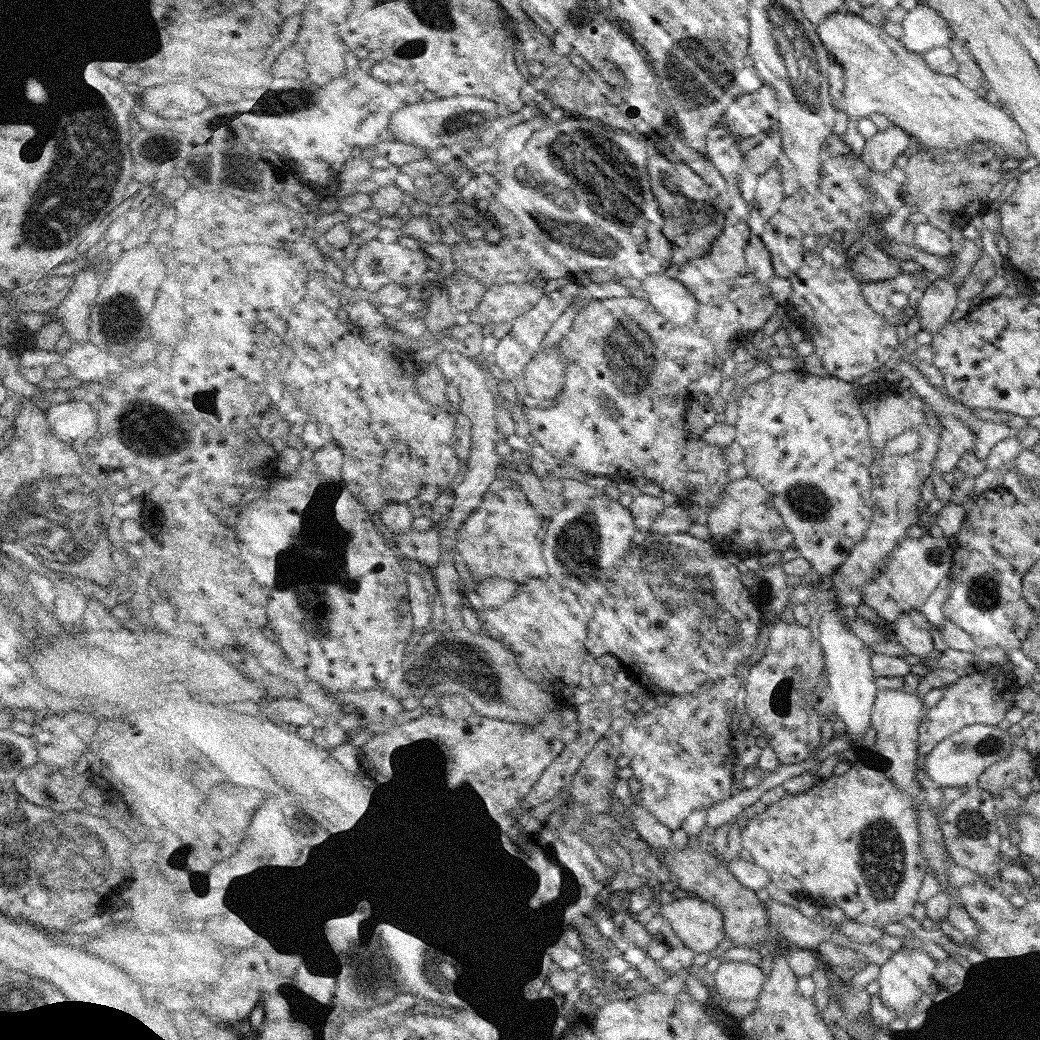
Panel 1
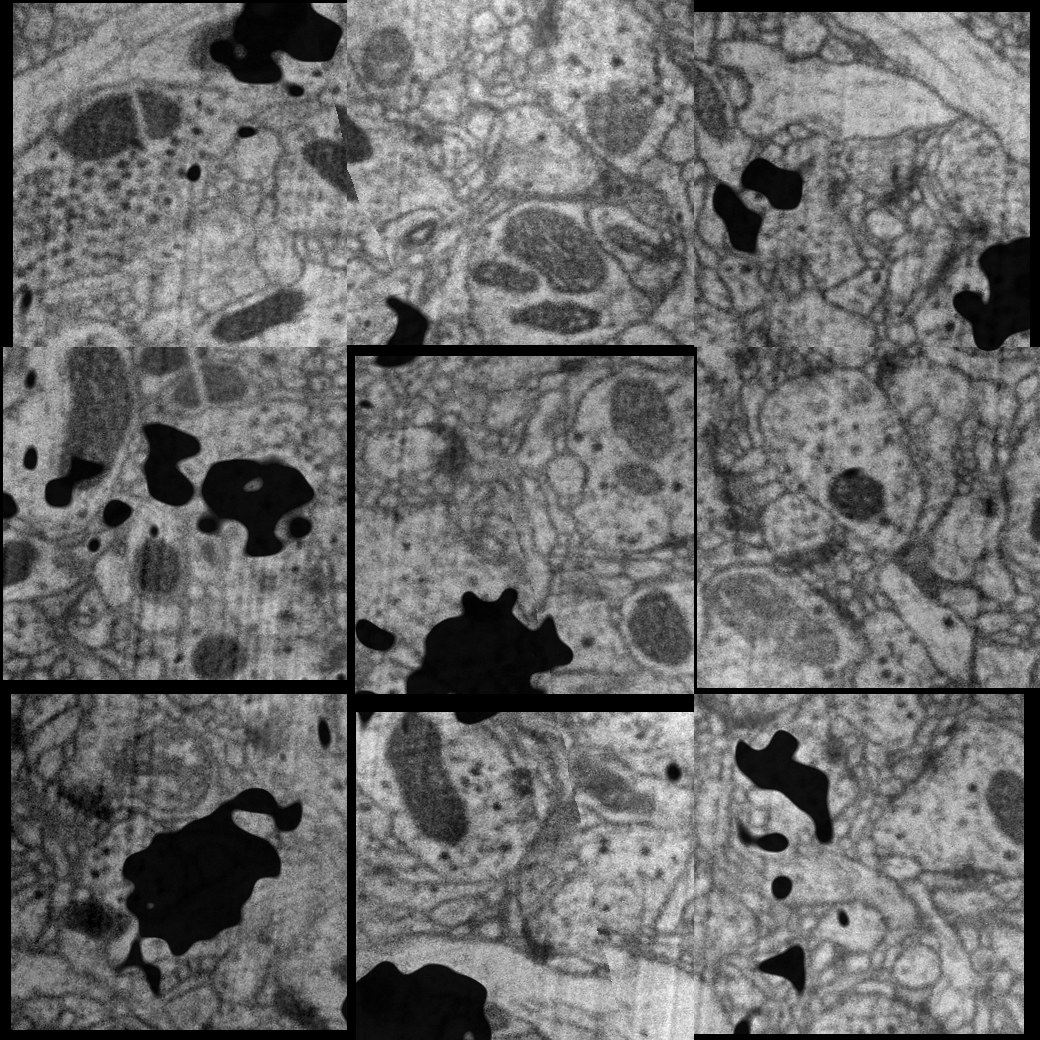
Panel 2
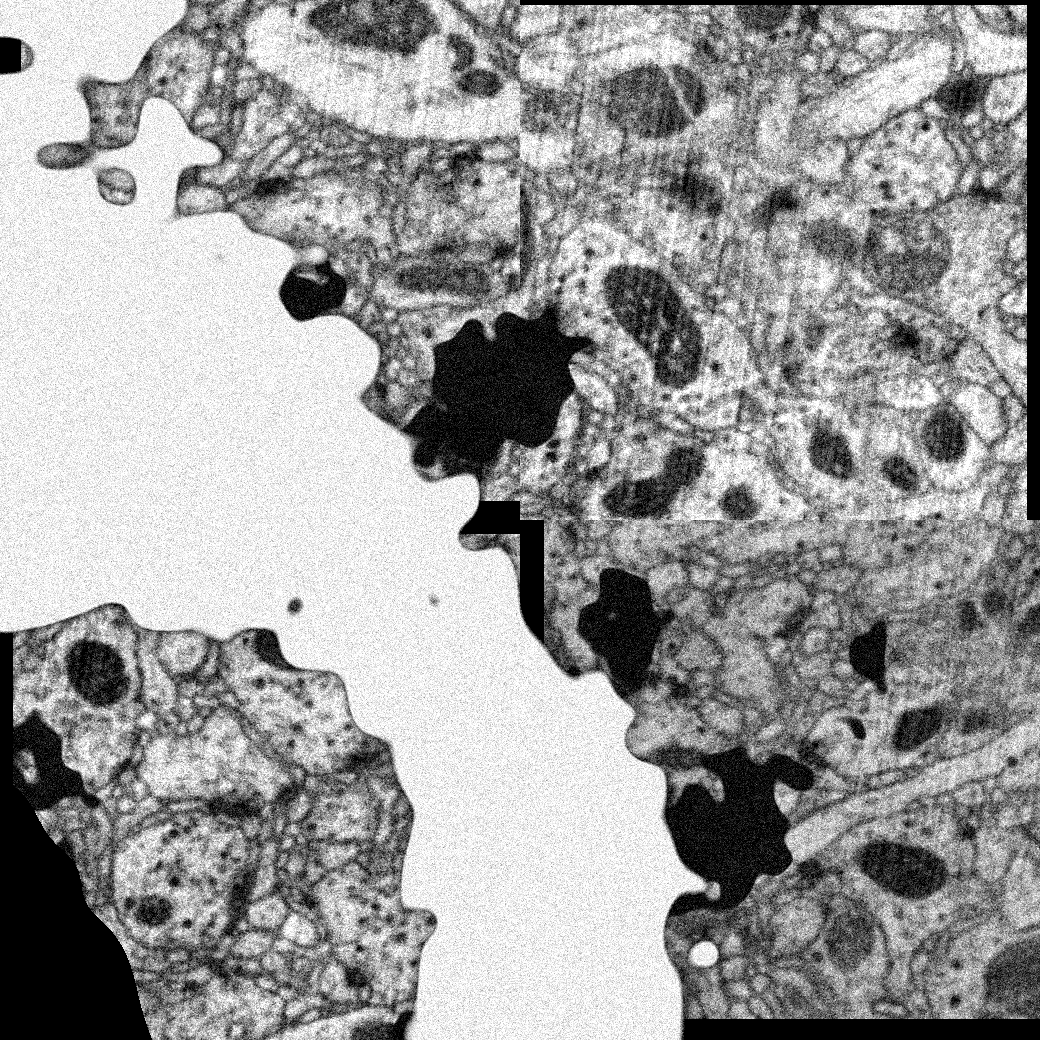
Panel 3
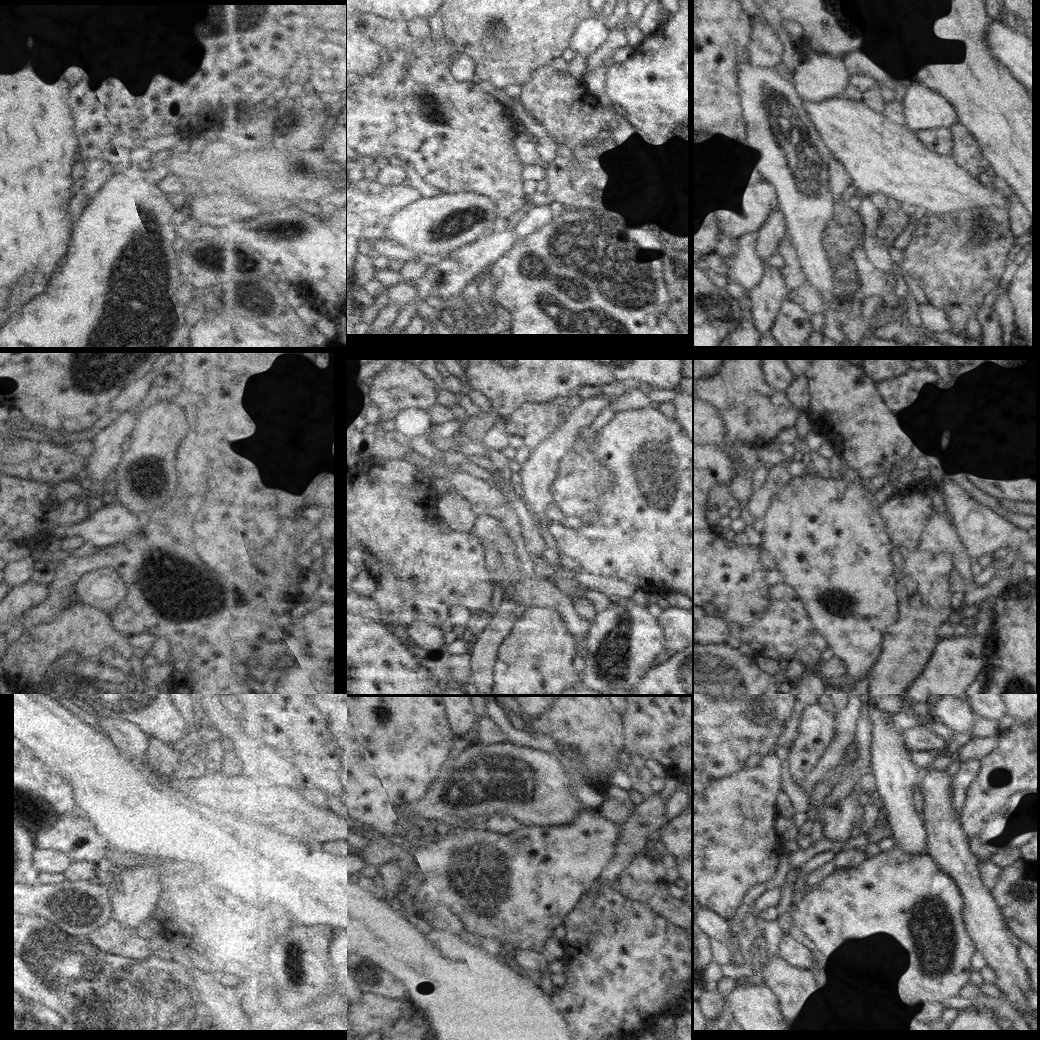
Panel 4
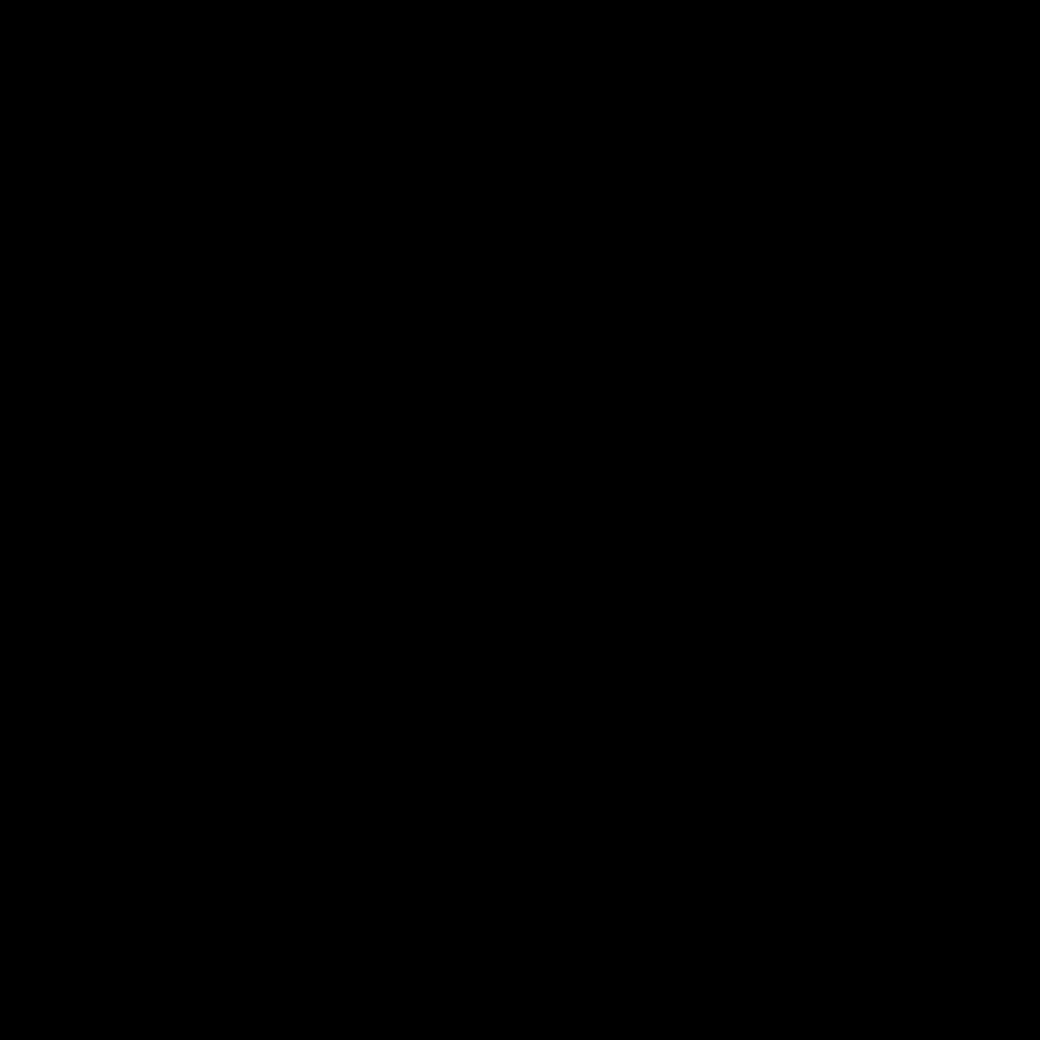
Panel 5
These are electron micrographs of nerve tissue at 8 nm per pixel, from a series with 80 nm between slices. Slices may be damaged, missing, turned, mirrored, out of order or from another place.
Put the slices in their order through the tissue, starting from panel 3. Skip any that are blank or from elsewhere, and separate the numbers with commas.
3, 2, 1, 4

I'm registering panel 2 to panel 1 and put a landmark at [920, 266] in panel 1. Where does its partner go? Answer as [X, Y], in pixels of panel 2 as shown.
[877, 255]

